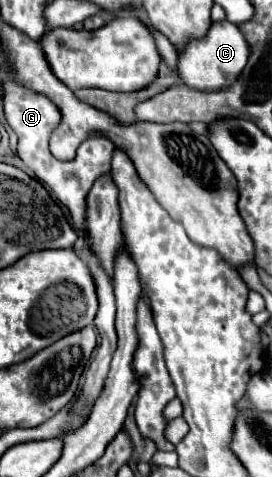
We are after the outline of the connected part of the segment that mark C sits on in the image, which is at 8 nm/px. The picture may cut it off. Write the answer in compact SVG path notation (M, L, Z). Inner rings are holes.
M213 22L205 42L189 42L185 54L179 54L179 76L197 92L221 92L241 76L249 60L249 44L241 30L231 22Z

